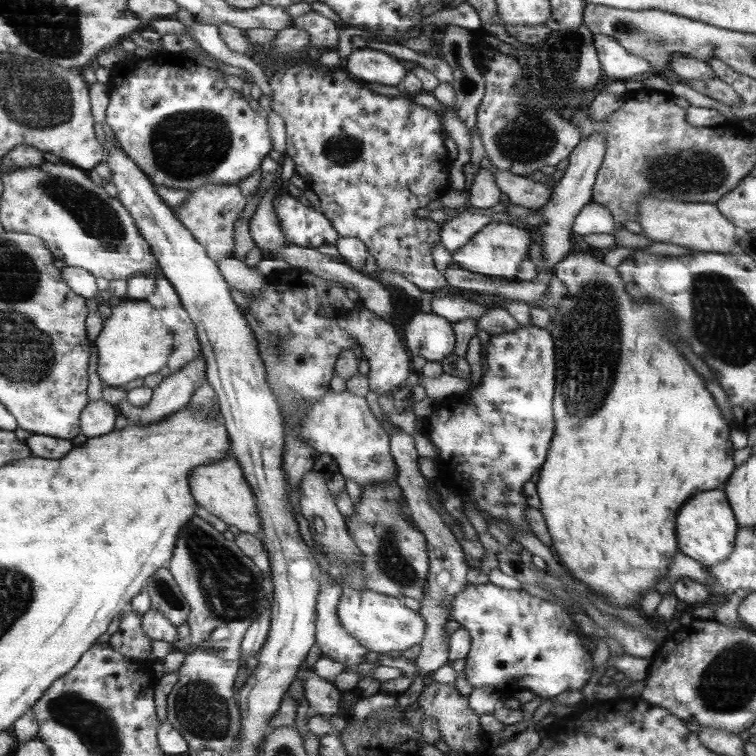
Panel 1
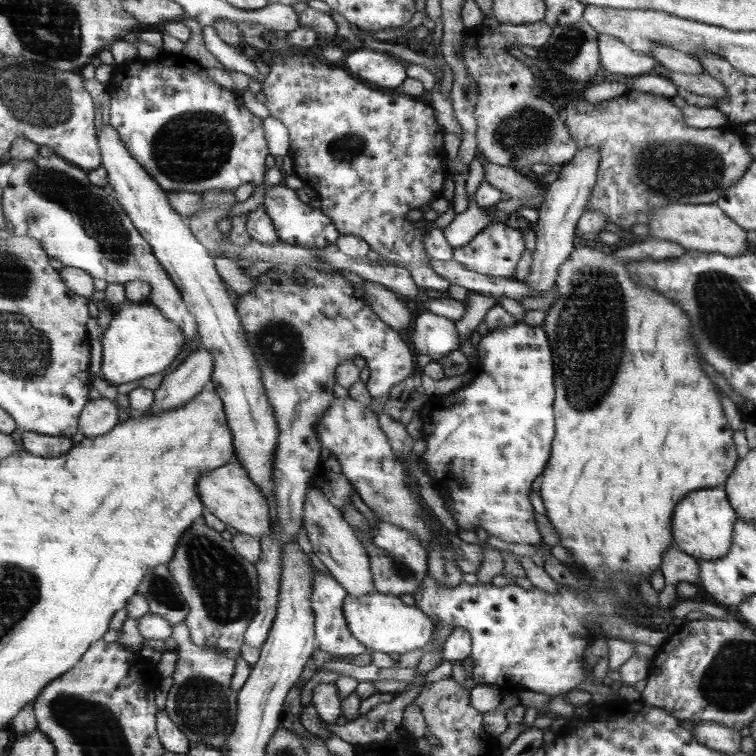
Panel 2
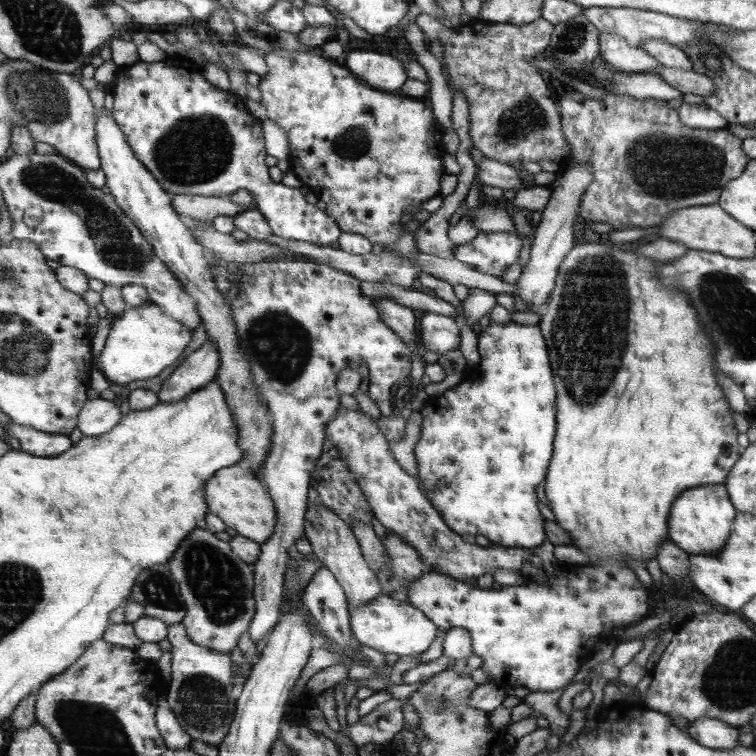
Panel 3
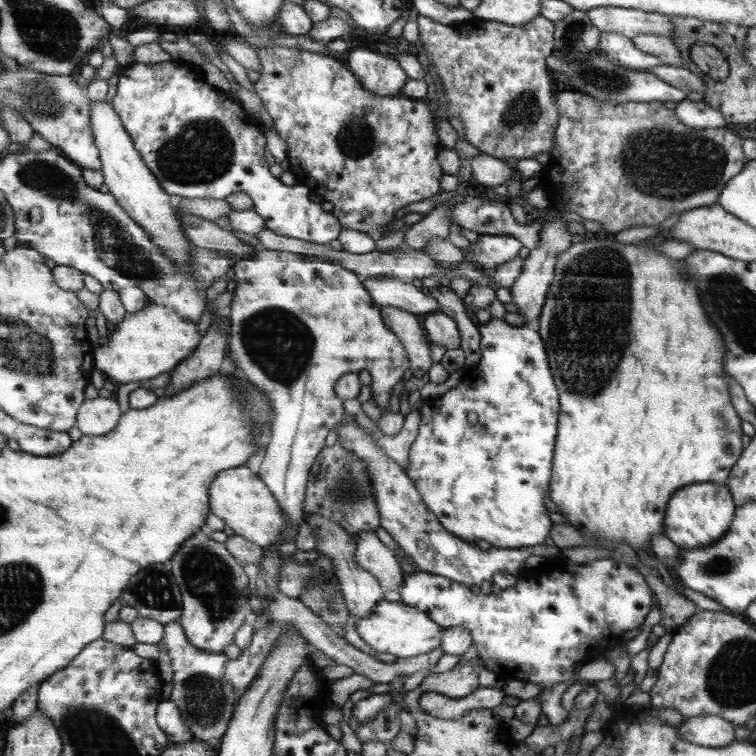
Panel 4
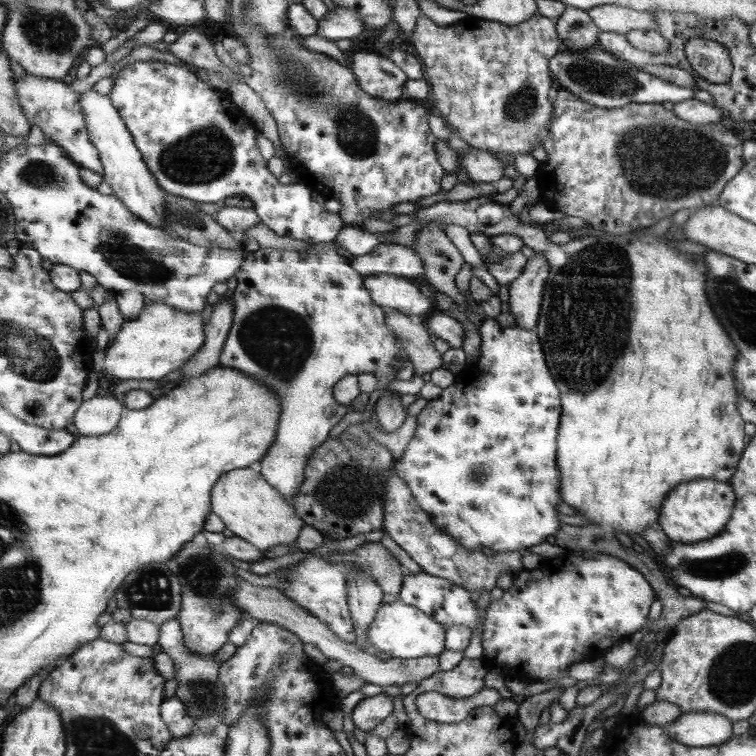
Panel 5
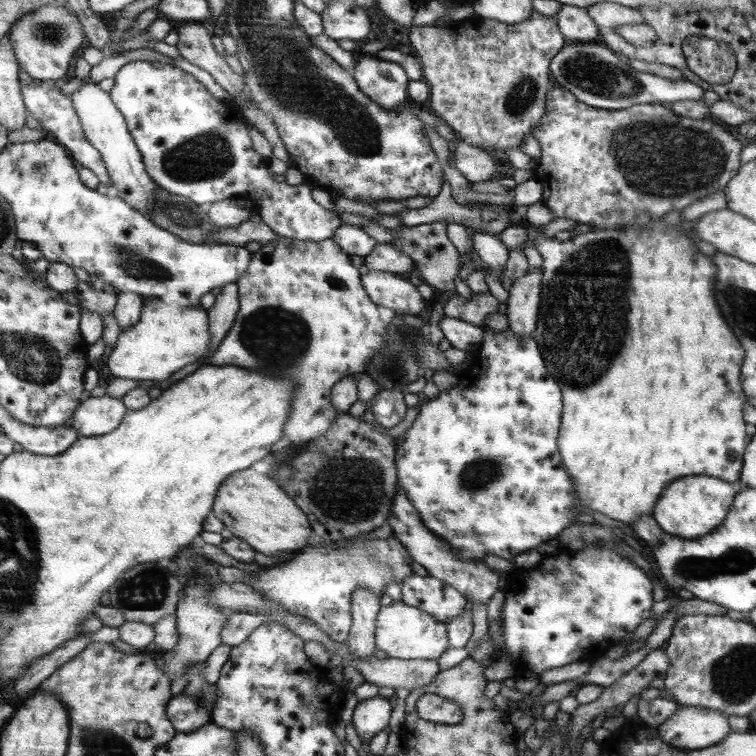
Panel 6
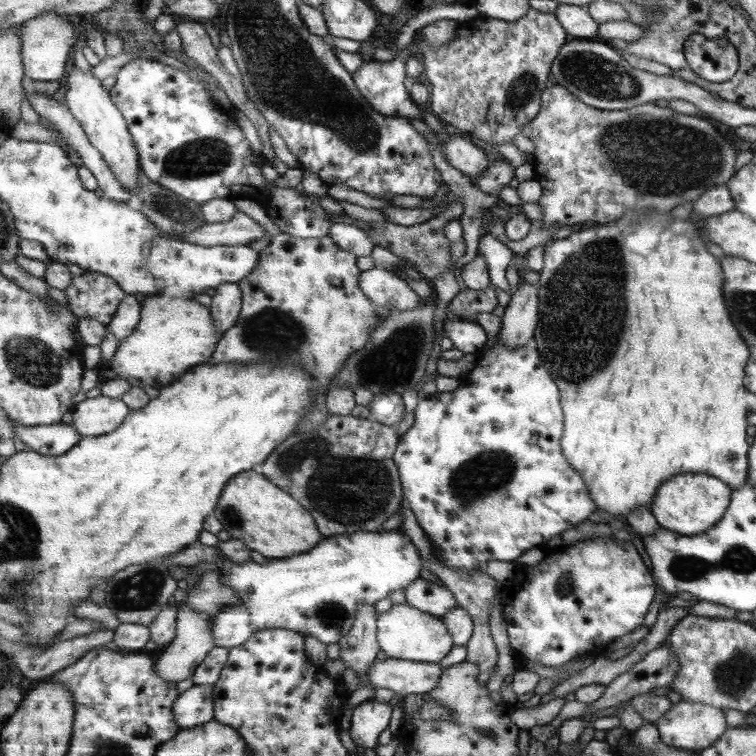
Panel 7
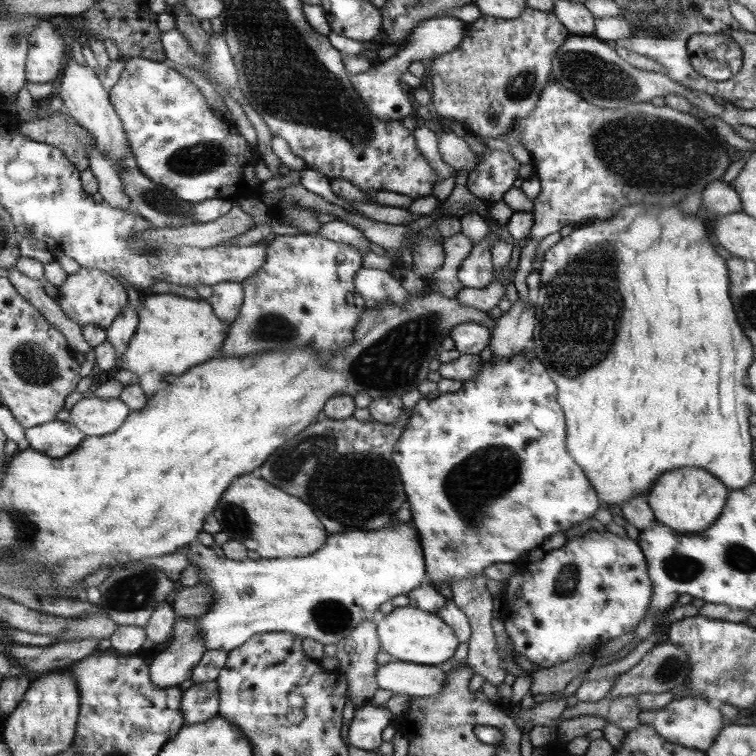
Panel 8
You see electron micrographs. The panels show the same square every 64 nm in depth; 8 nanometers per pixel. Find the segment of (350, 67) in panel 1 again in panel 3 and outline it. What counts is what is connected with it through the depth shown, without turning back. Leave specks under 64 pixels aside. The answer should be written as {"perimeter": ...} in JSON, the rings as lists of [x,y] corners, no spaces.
{"perimeter":[[[353,50],[341,62],[358,81],[381,93],[395,94],[407,80],[401,62],[387,54]]]}

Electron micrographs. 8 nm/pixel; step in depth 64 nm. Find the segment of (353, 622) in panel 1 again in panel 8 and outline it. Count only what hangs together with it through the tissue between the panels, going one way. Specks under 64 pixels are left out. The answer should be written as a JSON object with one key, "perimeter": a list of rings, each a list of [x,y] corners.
{"perimeter":[[[409,606],[394,608],[387,616],[378,616],[376,636],[381,650],[391,656],[390,662],[411,662],[413,664],[440,666],[451,658],[460,644],[455,632],[439,616]]]}

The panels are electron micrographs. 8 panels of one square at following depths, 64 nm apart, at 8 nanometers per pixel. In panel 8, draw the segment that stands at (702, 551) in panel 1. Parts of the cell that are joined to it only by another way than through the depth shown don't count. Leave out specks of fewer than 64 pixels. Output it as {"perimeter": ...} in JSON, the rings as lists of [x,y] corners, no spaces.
{"perimeter":[[[681,467],[657,477],[645,499],[657,522],[677,533],[697,533],[719,517],[728,502],[728,493],[728,488],[705,469]]]}

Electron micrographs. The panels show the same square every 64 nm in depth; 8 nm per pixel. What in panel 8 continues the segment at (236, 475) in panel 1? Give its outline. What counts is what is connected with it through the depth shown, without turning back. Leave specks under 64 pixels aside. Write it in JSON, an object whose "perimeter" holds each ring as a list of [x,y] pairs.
{"perimeter":[[[255,472],[233,479],[212,515],[229,540],[253,550],[261,559],[309,556],[321,549],[329,535],[309,504],[265,482]]]}

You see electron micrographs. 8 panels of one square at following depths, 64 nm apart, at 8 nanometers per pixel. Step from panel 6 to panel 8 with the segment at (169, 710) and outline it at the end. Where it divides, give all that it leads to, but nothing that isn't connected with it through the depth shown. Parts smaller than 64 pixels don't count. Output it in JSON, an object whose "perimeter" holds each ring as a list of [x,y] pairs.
{"perimeter":[[[205,681],[193,683],[181,692],[181,712],[184,725],[199,724],[217,715],[219,697],[217,683]]]}

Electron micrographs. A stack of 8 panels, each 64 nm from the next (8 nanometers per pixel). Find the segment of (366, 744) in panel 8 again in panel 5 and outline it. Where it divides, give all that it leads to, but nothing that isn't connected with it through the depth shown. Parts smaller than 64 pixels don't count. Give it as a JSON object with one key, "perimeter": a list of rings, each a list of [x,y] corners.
{"perimeter":[[[381,692],[372,697],[362,697],[351,712],[351,721],[364,733],[385,720],[392,712],[392,697]]]}

